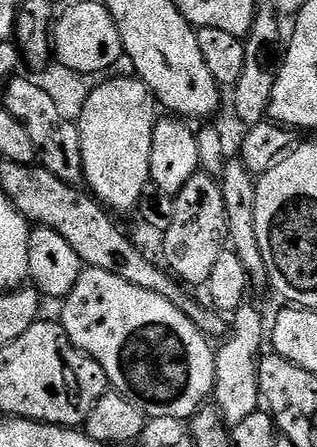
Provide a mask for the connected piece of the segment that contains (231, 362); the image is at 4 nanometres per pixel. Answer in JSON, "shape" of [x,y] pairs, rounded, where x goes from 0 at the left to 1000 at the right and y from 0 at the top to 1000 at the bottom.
{"shape":[[[792,682],[748,691],[729,707],[726,738],[707,763],[710,767],[697,776],[678,779],[681,870],[675,902],[691,911],[707,944],[719,949],[722,957],[735,957],[763,942],[776,942],[776,933],[789,933],[789,924],[823,917],[826,911],[820,872],[814,870],[814,826],[826,787],[836,783],[830,776],[839,776],[839,714],[833,723],[830,700]]]}

